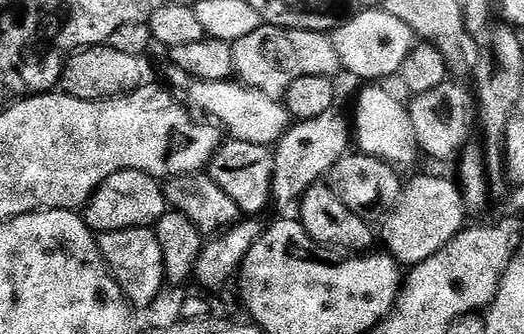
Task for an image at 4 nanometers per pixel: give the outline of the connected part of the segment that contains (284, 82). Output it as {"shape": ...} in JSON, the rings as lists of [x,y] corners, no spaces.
{"shape":[[[262,26],[249,37],[231,44],[235,75],[246,86],[272,97],[286,96],[287,90],[301,77],[338,76],[341,64],[330,34],[321,31],[298,31],[292,27]]]}

